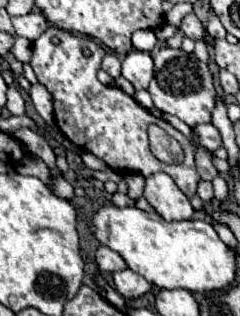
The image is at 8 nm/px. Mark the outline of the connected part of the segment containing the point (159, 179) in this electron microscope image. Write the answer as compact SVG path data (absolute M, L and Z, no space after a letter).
M155 173L147 177L143 197L167 221L181 221L193 217L193 207L189 199L165 173Z

